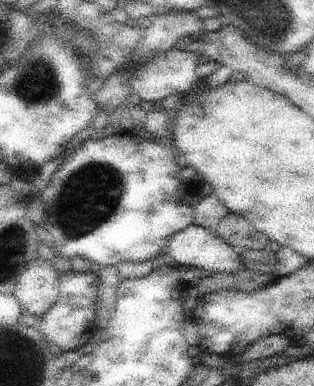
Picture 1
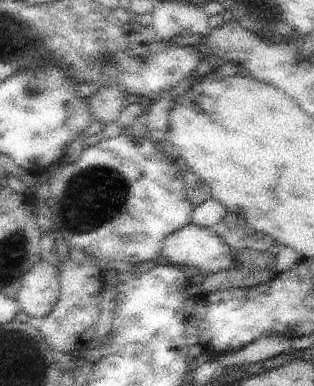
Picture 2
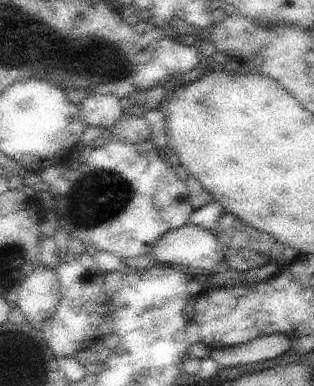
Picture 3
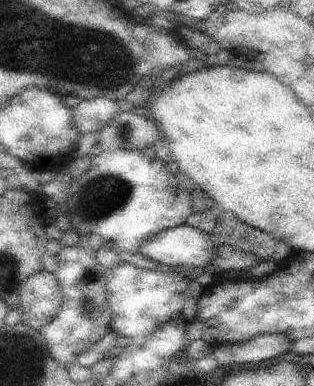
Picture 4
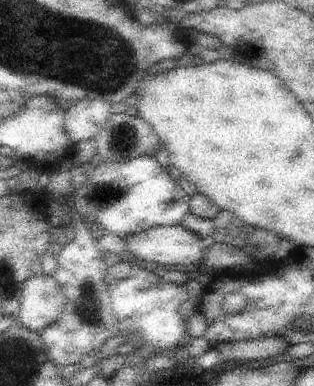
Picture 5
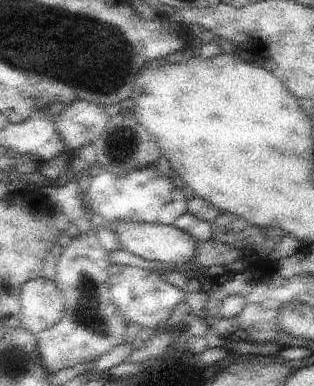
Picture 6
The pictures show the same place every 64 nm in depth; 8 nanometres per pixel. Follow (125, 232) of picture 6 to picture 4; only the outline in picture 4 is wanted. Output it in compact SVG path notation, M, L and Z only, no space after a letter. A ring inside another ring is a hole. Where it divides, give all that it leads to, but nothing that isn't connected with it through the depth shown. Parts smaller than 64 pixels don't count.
M177 226L171 230L157 232L145 244L141 244L139 254L163 264L171 266L195 266L205 268L215 260L215 242L213 238L193 226Z

